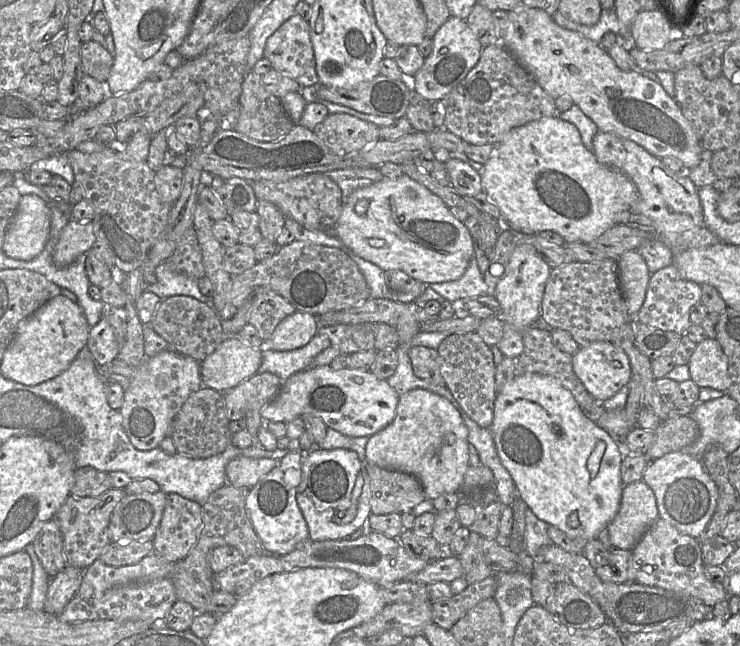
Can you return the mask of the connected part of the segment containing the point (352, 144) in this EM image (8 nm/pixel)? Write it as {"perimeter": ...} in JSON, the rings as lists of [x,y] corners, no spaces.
{"perimeter":[[[329,113],[313,133],[336,155],[345,156],[370,147],[379,137],[380,127],[346,113]]]}

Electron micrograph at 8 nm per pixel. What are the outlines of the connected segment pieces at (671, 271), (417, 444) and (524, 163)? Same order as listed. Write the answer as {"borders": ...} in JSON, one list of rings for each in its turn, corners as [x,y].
{"borders":[[[[672,263],[650,275],[645,300],[634,319],[652,328],[683,335],[691,324],[690,310],[700,301],[700,285],[684,279]]],[[[416,388],[400,395],[393,421],[367,441],[367,462],[386,469],[415,476],[422,484],[426,498],[434,500],[445,493],[458,493],[469,467],[468,429],[452,403],[432,391]]],[[[558,115],[543,117],[511,130],[495,144],[490,158],[478,172],[483,191],[497,205],[510,229],[524,234],[552,230],[563,236],[565,243],[592,243],[617,224],[617,214],[631,210],[638,199],[634,182],[621,171],[601,164],[584,146],[577,127]]]]}

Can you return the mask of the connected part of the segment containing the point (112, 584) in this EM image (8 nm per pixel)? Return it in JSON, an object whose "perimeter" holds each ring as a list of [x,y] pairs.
{"perimeter":[[[155,553],[136,564],[122,567],[109,566],[97,559],[84,570],[79,589],[57,617],[64,623],[140,620],[152,629],[165,628],[165,617],[177,600],[171,580],[173,565]]]}

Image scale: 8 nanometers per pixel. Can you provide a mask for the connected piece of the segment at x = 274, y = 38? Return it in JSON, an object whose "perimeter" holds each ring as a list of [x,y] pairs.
{"perimeter":[[[294,14],[268,37],[264,55],[272,69],[295,80],[301,87],[321,85],[309,33],[309,23]]]}

